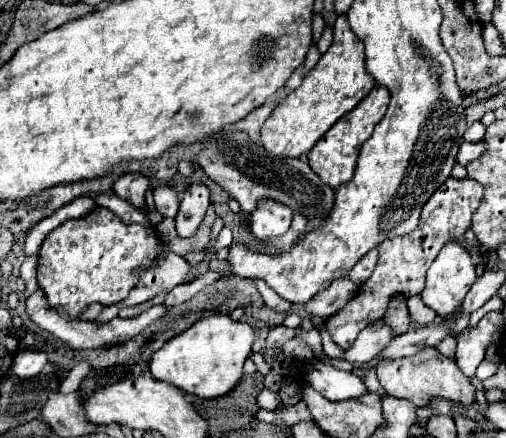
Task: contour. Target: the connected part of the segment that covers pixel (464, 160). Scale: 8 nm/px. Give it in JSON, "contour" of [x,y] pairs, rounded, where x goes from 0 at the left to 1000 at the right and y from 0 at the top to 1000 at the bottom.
{"contour":[[[915,322],[911,336],[907,336],[907,349],[903,349],[903,368],[907,368],[911,377],[923,377],[923,372],[931,372],[935,363],[951,358],[955,349],[958,349],[958,322],[939,322],[939,326]]]}

